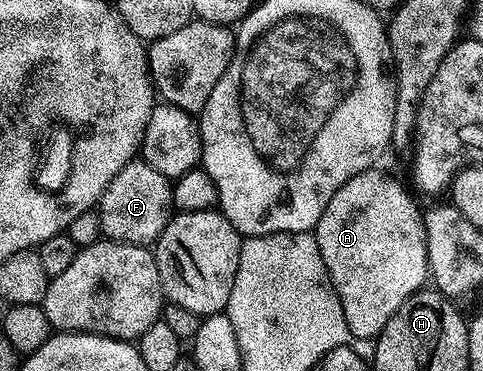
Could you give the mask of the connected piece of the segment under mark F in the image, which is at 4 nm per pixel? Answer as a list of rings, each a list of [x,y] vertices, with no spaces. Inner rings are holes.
[[[133,161],[123,167],[104,190],[98,204],[100,234],[115,243],[129,243],[139,247],[155,244],[174,214],[170,180],[149,163]]]

